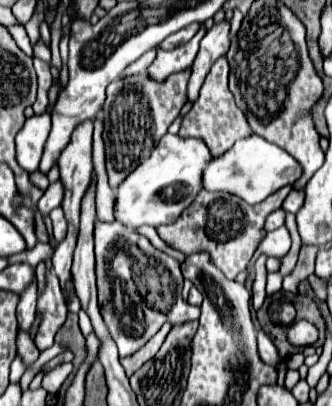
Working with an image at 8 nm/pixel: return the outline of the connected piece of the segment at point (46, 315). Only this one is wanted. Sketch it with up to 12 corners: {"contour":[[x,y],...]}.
{"contour":[[47,271],[39,297],[35,345],[43,351],[65,323],[67,305],[59,279]]}

